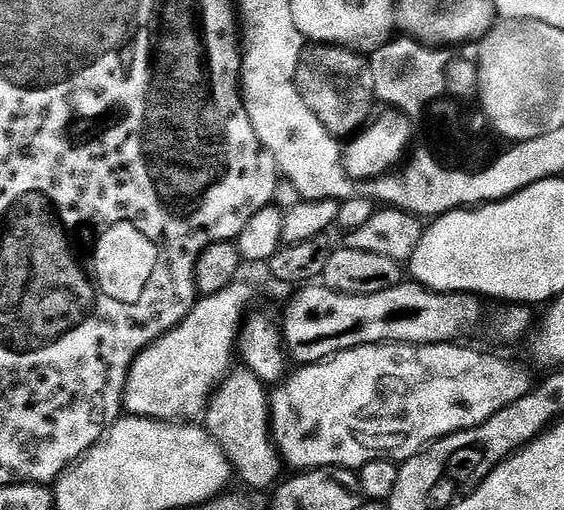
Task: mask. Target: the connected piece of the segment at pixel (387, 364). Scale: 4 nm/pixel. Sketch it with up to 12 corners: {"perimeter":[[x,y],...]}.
{"perimeter":[[371,343],[272,388],[293,469],[404,461],[531,390],[461,345]]}

